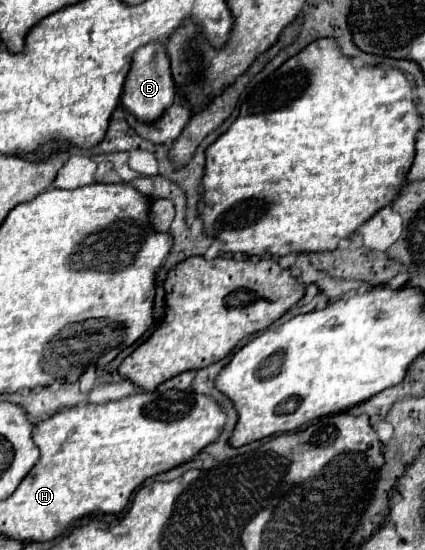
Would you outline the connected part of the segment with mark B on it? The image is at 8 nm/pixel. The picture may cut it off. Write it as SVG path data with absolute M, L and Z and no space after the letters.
M149 43L149 45L141 47L141 51L137 51L133 55L133 65L131 65L131 73L127 77L127 83L125 83L121 107L125 111L129 111L137 121L141 121L141 123L151 121L153 123L175 101L175 95L177 95L175 83L171 77L169 57L167 57L165 49L159 43Z

